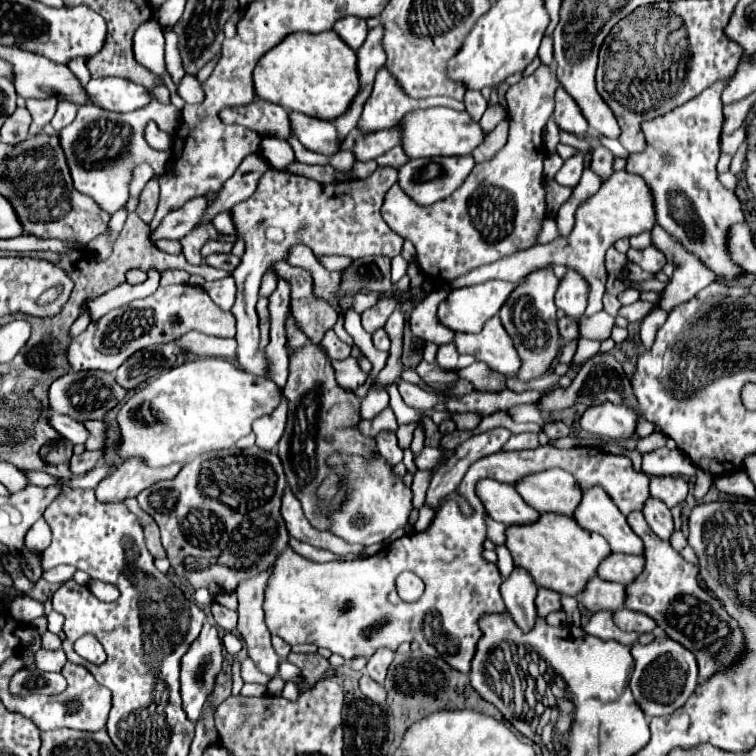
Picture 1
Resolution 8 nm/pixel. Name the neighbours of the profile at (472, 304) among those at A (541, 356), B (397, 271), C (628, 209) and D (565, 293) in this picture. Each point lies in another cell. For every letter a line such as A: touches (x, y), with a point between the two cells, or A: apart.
A: touches (507, 297)
B: apart
C: touches (485, 281)
D: apart

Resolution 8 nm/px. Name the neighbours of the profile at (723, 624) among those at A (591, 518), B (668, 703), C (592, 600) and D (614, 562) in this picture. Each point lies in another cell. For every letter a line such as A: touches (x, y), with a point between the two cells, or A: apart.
A: touches (636, 534)
B: touches (687, 649)
C: touches (625, 596)
D: touches (640, 573)

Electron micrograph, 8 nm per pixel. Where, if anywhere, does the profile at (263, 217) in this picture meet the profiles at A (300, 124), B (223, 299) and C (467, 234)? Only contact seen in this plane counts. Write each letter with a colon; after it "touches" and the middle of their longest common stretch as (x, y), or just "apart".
A: apart
B: touches (236, 290)
C: touches (391, 228)

